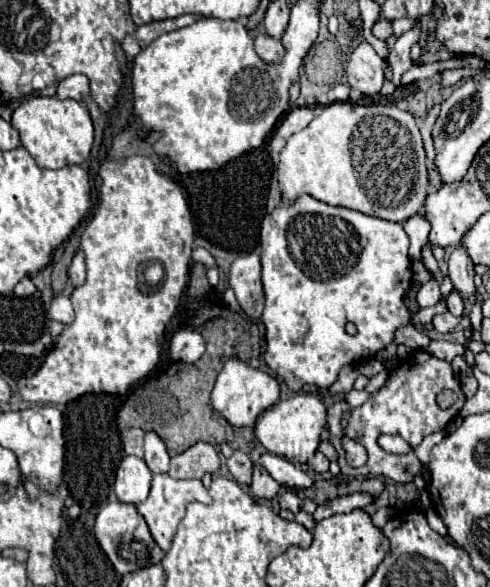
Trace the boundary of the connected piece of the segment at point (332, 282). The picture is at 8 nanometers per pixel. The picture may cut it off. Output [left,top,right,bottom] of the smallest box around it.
[261,195,413,393]

